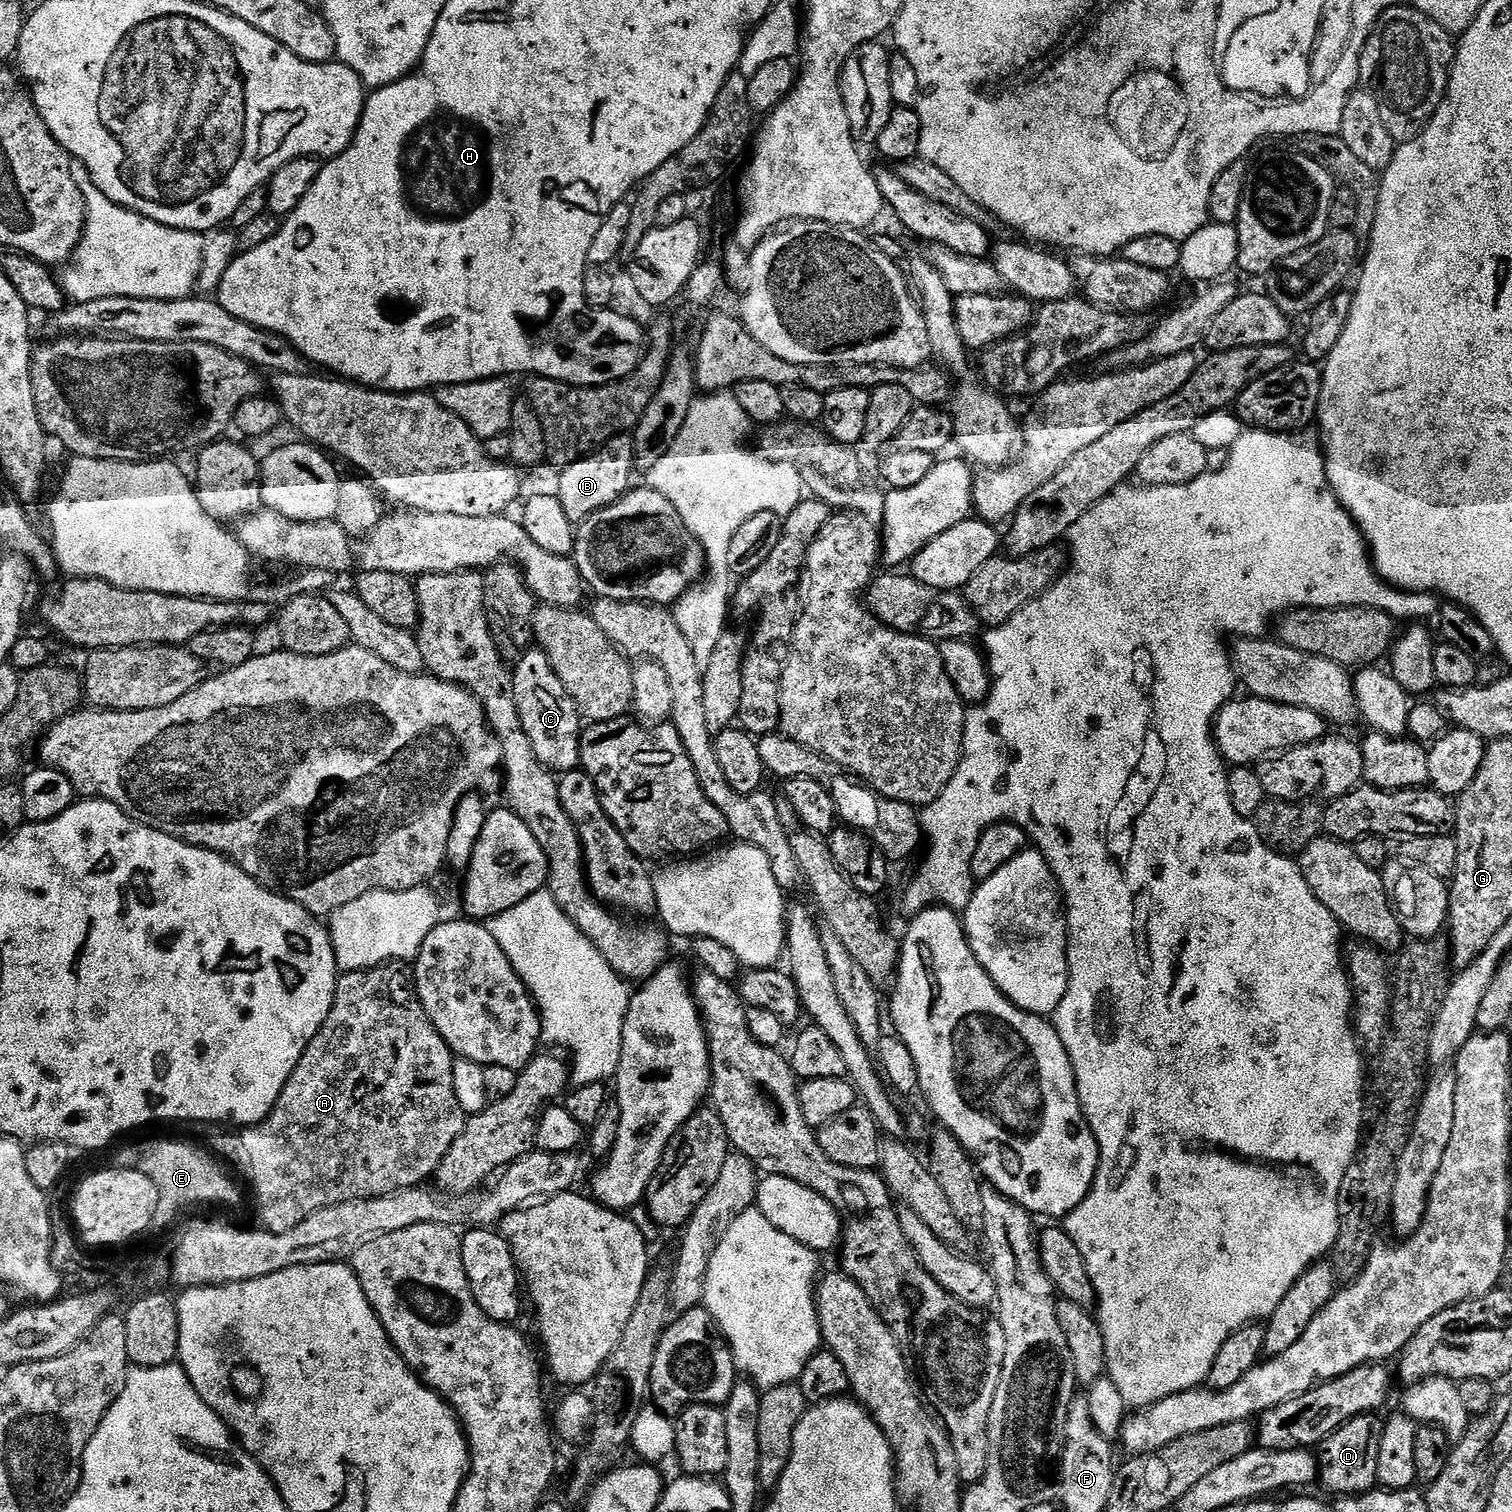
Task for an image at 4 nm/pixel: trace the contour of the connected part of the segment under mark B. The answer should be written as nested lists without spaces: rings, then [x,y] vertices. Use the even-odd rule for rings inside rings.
[[[625,434],[615,436],[595,452],[575,460],[559,473],[560,481],[554,488],[554,494],[562,502],[562,510],[566,510],[566,518],[570,518],[573,526],[579,526],[590,514],[618,502],[633,487],[632,472],[636,468],[636,455],[632,445],[632,436]]]

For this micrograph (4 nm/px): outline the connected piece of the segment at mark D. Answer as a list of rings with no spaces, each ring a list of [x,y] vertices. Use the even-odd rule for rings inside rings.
[[[1369,1414],[1350,1418],[1334,1434],[1318,1445],[1318,1480],[1328,1492],[1337,1492],[1337,1497],[1356,1496],[1369,1492],[1377,1483],[1378,1452],[1382,1450],[1384,1420],[1379,1415]]]

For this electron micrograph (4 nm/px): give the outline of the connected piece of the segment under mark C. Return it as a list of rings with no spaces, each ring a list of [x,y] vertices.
[[[533,646],[515,661],[511,669],[514,686],[514,703],[518,706],[518,718],[522,718],[522,730],[538,754],[538,762],[552,771],[553,774],[575,772],[580,768],[580,733],[582,717],[576,703],[566,694],[566,686],[558,682],[550,658]]]

